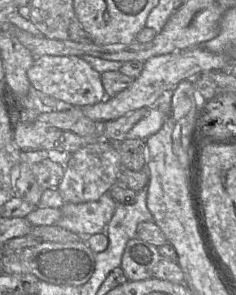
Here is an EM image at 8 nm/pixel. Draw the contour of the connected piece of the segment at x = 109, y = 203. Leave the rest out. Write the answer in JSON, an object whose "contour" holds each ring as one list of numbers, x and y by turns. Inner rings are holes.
{"contour":[[109,192,104,193,97,201,65,203,59,208,61,218,56,225,81,237,101,233,110,222,116,205]]}

